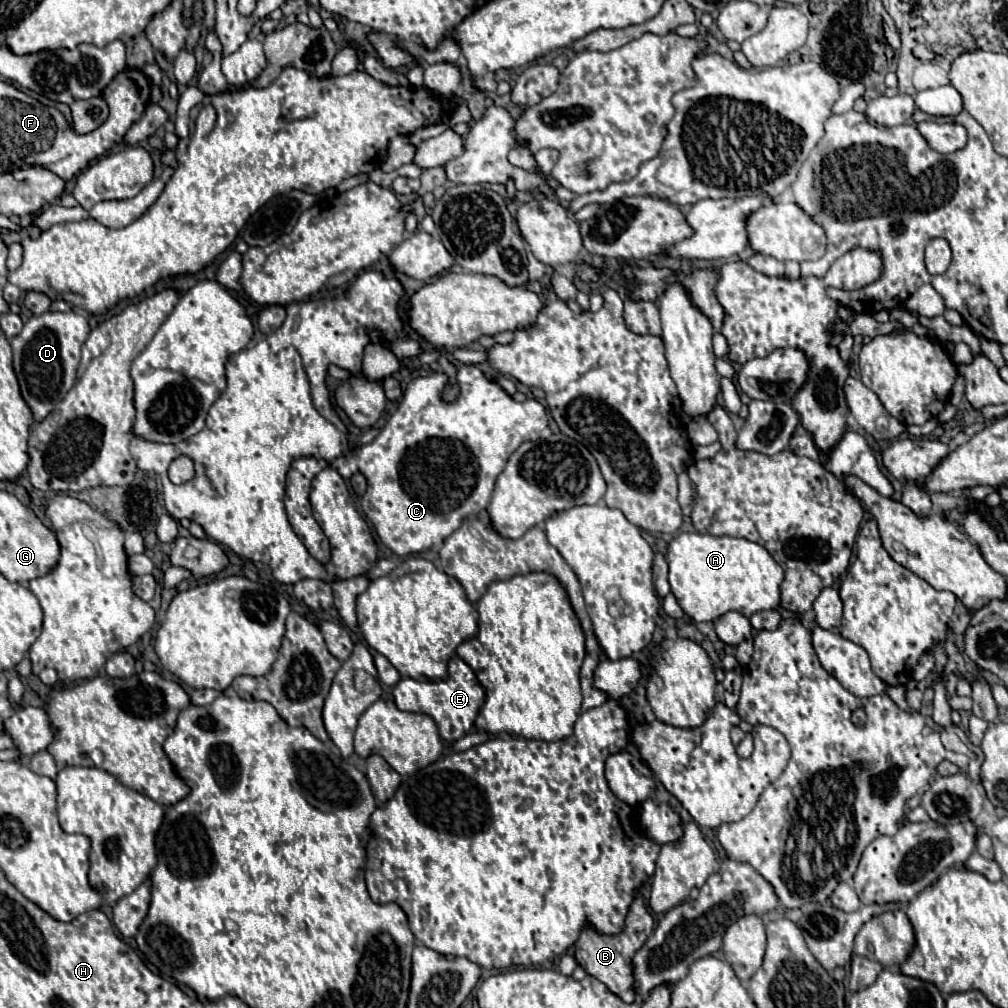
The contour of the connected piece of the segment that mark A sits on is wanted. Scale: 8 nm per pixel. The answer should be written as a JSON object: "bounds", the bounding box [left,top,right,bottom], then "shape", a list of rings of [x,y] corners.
{"bounds":[666,533,782,623],"shape":[[[680,533],[668,545],[666,559],[670,565],[670,587],[682,611],[696,623],[714,621],[728,611],[750,617],[758,611],[780,605],[782,567],[758,543],[736,537],[712,537],[700,533]]]}

